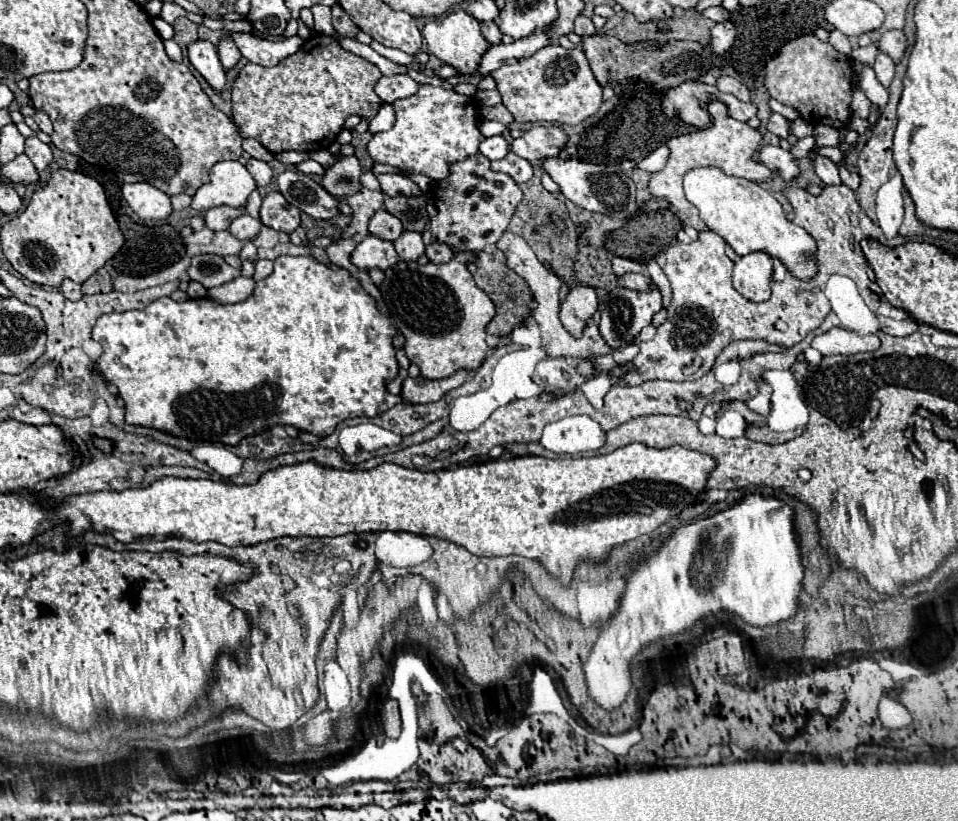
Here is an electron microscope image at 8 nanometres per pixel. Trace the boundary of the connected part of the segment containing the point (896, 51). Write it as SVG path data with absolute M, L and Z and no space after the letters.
M885 30L879 38L879 50L887 52L895 62L901 60L905 46L907 46L907 40L903 30Z

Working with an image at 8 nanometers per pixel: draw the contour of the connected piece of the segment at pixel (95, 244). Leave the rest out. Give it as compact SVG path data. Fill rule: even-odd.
M63 168L51 172L51 178L39 190L33 192L27 208L1 228L1 248L5 258L23 278L41 286L59 288L65 278L83 284L89 276L93 276L99 268L103 268L105 262L111 256L115 256L115 252L119 252L121 246L123 246L123 232L117 224L114 212L111 212L105 188L95 178L83 172L71 172Z

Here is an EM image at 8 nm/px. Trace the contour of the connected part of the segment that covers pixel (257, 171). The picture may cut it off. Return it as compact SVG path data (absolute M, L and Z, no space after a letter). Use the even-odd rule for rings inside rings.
M249 158L247 160L247 170L251 172L251 176L255 178L257 186L265 186L271 182L271 168L261 162L261 160L255 160L255 158Z

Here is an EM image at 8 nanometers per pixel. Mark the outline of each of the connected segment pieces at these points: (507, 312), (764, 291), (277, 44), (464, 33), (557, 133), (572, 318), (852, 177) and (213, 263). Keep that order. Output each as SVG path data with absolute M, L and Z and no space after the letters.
M489 250L489 252L481 252L481 254L475 254L475 260L467 264L469 272L473 274L477 286L491 298L491 302L495 304L497 308L497 314L495 318L487 324L487 334L497 334L497 336L505 336L509 334L519 322L523 322L527 316L529 316L529 308L527 308L527 302L531 300L531 290L527 288L527 282L515 274L513 270L509 270L505 266L505 256L501 250Z
M751 252L735 262L733 286L735 290L753 302L763 302L771 296L773 258L765 252Z
M231 34L237 48L241 50L241 54L253 62L253 64L261 64L261 66L275 66L279 64L279 60L295 54L299 50L299 46L303 44L303 40L299 36L293 38L285 38L285 40L265 40L265 38L255 38L251 34Z
M455 10L443 18L435 18L435 20L427 22L423 28L423 38L427 40L431 54L435 54L443 64L451 64L451 66L459 68L459 72L463 72L463 74L473 74L479 64L479 58L489 48L487 40L483 40L483 36L481 36L479 20L473 18L471 14L467 14L465 10Z
M549 124L549 126L533 126L527 130L521 138L511 142L511 150L529 160L539 162L541 158L559 156L567 144L567 134L561 126Z
M573 286L565 300L561 302L561 312L559 318L563 326L579 338L587 320L595 314L597 310L597 292L591 286Z
M845 166L839 168L839 174L841 174L841 182L853 190L859 188L859 174L857 172L849 172Z
M201 254L201 256L193 256L191 258L189 278L201 282L205 288L221 286L225 282L231 282L237 276L241 276L241 270L231 268L229 264L221 262L221 256Z

